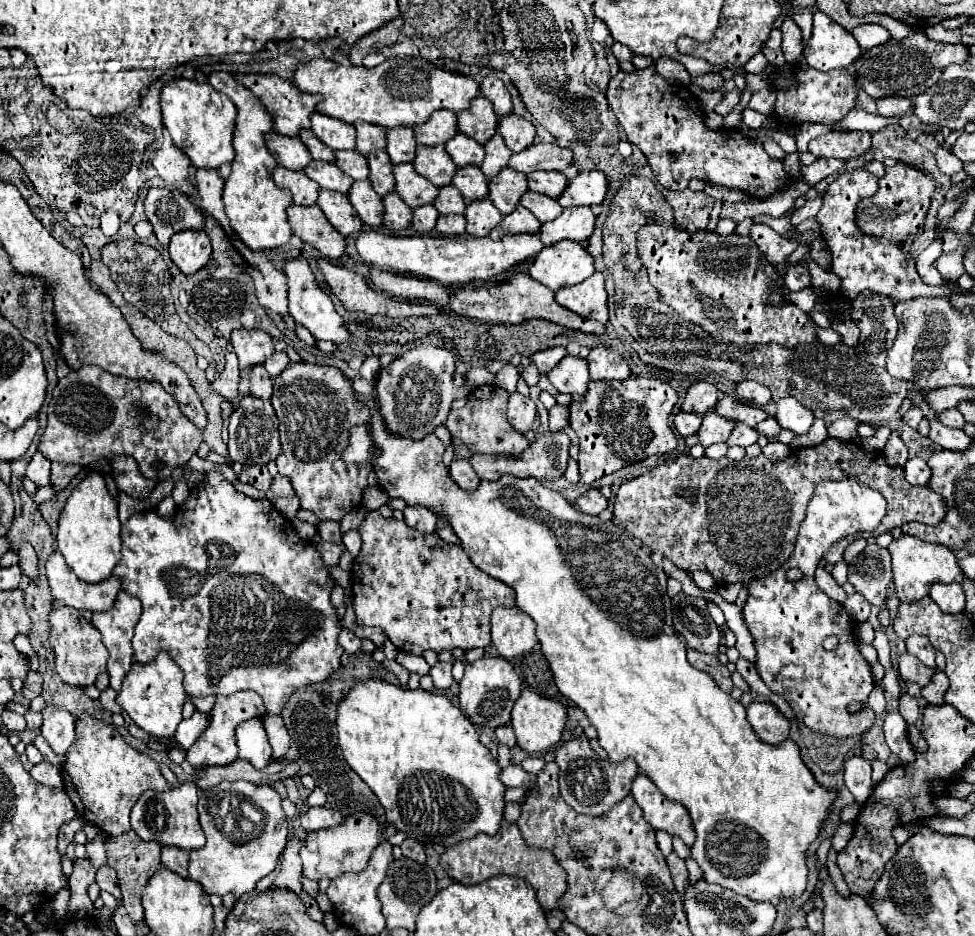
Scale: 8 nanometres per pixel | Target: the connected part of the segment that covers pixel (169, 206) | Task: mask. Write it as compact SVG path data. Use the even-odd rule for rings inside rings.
M150 189L144 209L164 249L178 231L204 229L204 213L178 189Z

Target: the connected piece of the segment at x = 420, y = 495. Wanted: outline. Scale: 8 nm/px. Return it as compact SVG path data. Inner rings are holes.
M358 395L358 401L362 405L368 405L370 421L368 421L368 425L356 425L348 431L348 445L342 451L342 461L346 461L346 463L366 463L366 461L372 463L372 469L378 477L378 487L384 493L388 493L388 497L400 497L400 499L406 501L406 505L424 505L432 513L442 517L454 529L454 533L458 535L458 539L460 539L464 551L468 553L468 557L472 559L472 563L480 571L488 573L490 577L506 583L508 587L512 587L516 591L516 605L526 615L530 615L538 625L536 633L538 633L538 641L540 641L540 647L542 647L542 655L546 657L546 661L550 665L556 687L560 689L560 693L564 697L574 701L588 715L590 723L598 729L598 735L600 735L598 743L608 753L608 759L618 763L618 761L624 761L628 755L634 757L638 767L642 769L642 773L646 773L668 799L682 803L690 811L690 817L692 817L692 823L694 823L694 829L696 829L696 843L692 847L692 859L702 867L704 879L708 883L716 883L720 887L726 887L726 889L730 889L730 891L734 891L742 897L748 897L752 901L774 903L776 897L780 899L780 897L802 895L804 889L806 889L806 877L808 877L804 851L820 835L820 825L822 825L822 821L828 813L828 807L836 799L836 793L832 793L828 789L820 789L820 785L816 785L816 779L812 777L812 773L808 773L808 767L802 763L800 749L796 749L794 741L788 739L788 741L784 741L784 745L778 745L778 747L762 743L752 733L752 727L746 721L744 705L740 701L732 699L728 693L720 691L712 677L708 677L706 673L700 673L698 669L694 669L688 663L686 641L676 633L676 629L672 625L672 601L666 593L668 575L664 573L662 567L654 565L654 561L650 559L650 549L646 545L642 545L640 541L636 541L626 529L620 529L614 521L602 521L596 515L586 515L586 513L578 511L560 493L556 493L552 489L546 489L536 479L518 479L518 477L512 477L512 475L504 475L500 481L482 481L476 491L460 489L452 481L452 477L448 473L448 467L442 461L445 446L440 439L436 439L434 433L426 435L420 441L388 433L388 427L386 427L384 417L378 409L376 397L374 395Z

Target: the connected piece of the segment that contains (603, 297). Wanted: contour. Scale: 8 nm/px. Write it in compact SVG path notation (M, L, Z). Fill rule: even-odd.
M594 273L592 277L588 277L586 281L582 281L580 285L576 287L566 287L566 289L560 289L556 291L556 301L582 315L582 317L588 317L588 319L594 319L594 321L600 321L600 323L608 323L608 293L606 293L606 279L602 273Z

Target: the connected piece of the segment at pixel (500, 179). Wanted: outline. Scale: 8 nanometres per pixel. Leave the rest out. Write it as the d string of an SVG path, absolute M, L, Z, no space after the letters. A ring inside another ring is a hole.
M510 167L502 169L500 175L496 175L490 181L490 199L502 215L512 213L512 209L518 207L518 201L526 191L528 191L526 175Z

